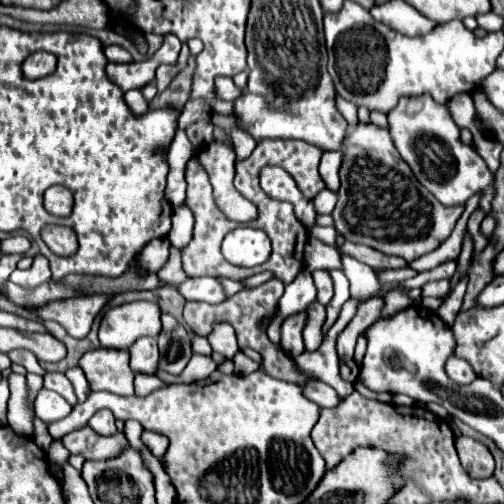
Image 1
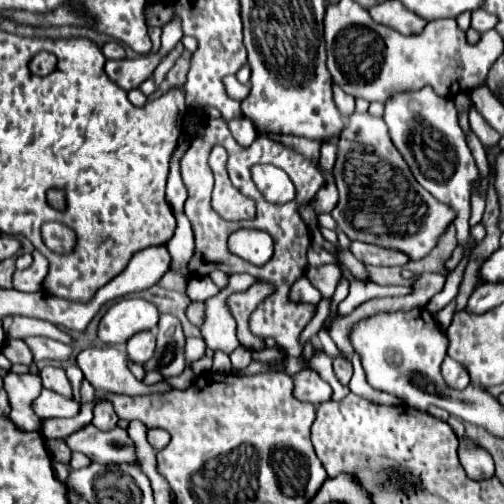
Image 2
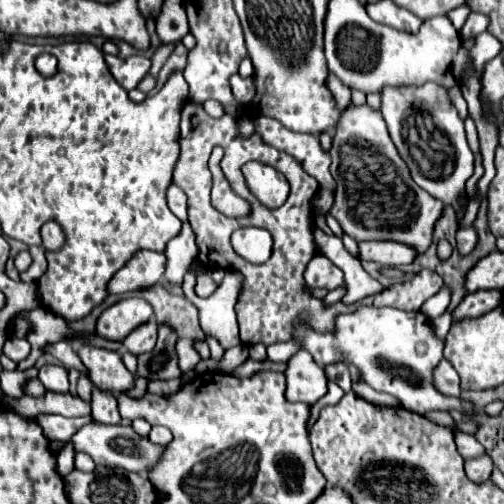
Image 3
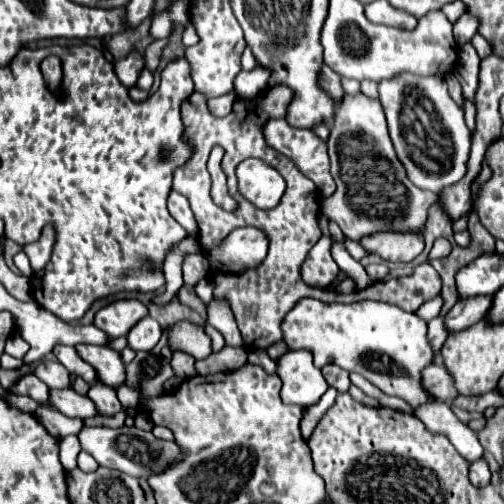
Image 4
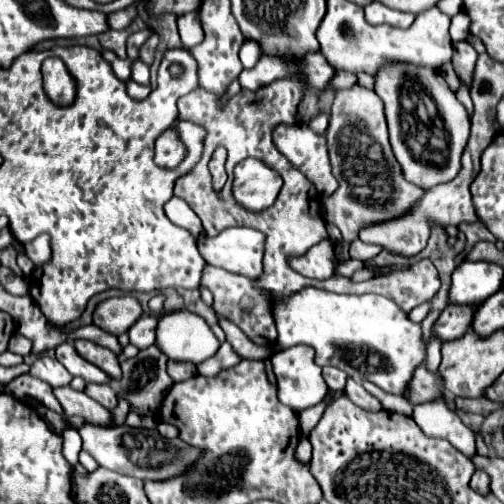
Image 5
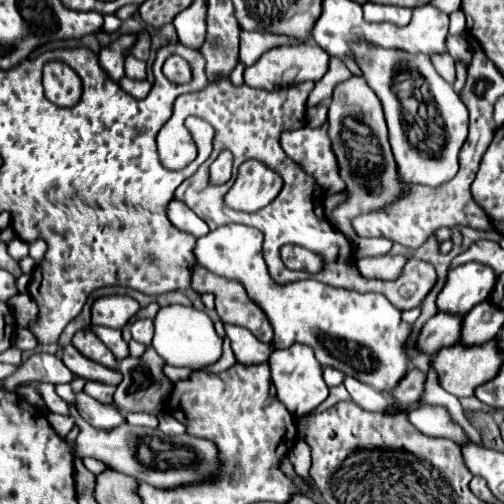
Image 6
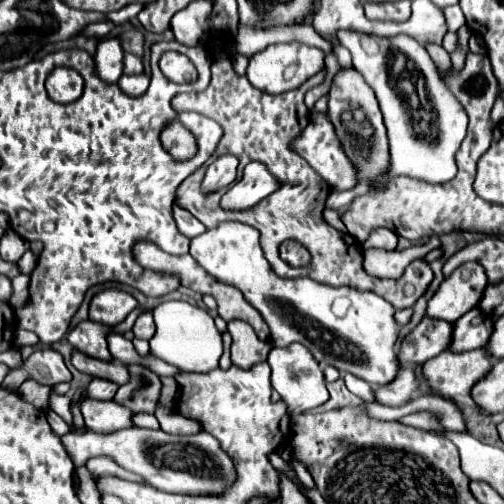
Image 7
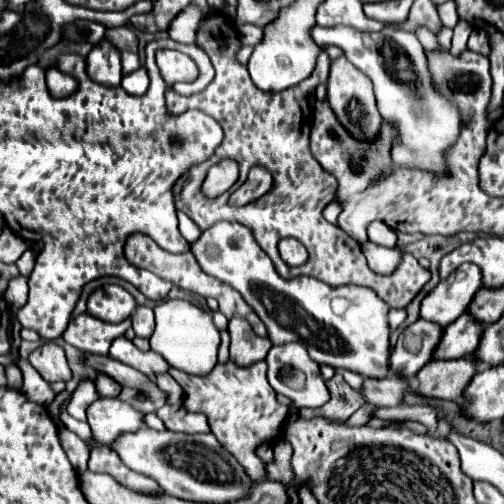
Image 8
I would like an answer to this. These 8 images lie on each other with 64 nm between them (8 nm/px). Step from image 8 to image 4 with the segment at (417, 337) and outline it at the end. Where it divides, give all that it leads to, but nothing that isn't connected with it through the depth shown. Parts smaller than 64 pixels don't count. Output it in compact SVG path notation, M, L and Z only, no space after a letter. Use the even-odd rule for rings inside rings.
M470 296L458 300L456 306L446 314L446 328L454 332L476 324L476 320L482 320L486 316L486 312L492 306L492 300L494 296Z

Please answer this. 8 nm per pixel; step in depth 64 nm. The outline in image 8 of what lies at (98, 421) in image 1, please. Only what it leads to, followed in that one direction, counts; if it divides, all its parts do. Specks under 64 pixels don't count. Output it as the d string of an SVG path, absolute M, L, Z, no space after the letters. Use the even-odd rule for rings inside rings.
M98 374L94 384L96 384L96 392L100 398L116 398L122 390L122 386L116 384L116 380L112 380L110 376L104 376L104 374Z

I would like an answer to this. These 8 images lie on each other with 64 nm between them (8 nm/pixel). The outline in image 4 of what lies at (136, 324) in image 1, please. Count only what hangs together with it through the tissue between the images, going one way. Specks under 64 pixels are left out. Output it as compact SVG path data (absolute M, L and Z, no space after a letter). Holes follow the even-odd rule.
M136 298L116 300L108 306L104 306L96 318L94 324L108 334L108 338L120 338L130 332L144 316L148 316L146 304L142 304Z

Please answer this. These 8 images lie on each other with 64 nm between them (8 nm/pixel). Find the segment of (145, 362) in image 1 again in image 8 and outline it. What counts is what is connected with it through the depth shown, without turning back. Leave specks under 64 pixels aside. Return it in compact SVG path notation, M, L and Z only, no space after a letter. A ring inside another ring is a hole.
M138 306L136 312L132 314L132 328L136 336L140 338L150 338L154 332L154 312L148 306Z

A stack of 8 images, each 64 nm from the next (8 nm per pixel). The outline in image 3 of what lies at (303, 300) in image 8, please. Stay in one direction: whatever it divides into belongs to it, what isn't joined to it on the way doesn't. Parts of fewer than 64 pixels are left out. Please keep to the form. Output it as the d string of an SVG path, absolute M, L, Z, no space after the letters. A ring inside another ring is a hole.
M240 228L240 230L236 230L234 234L232 234L232 248L236 250L236 254L238 256L242 256L244 260L248 260L248 262L266 262L266 258L268 258L268 250L272 250L272 236L270 236L270 232L264 232L262 228ZM358 308L354 314L344 314L336 318L336 334L318 334L310 326L300 326L296 330L296 338L304 340L304 348L314 356L316 364L330 364L330 362L354 362L360 368L364 380L378 392L386 392L396 396L404 408L416 414L426 414L430 410L458 410L462 414L476 414L476 406L462 396L446 396L434 386L434 368L443 359L444 340L440 340L434 330L432 322L424 312L404 312L396 308Z

